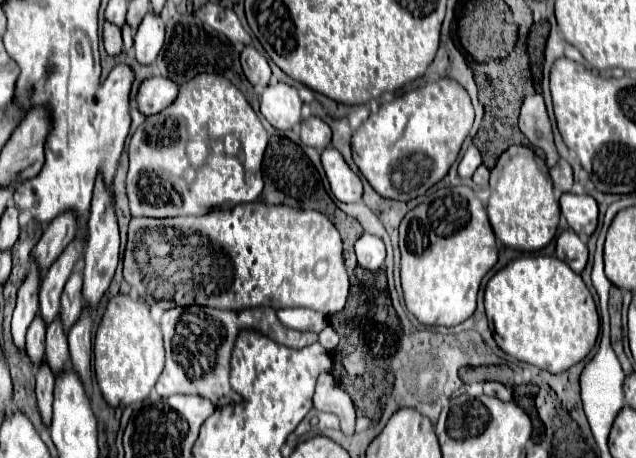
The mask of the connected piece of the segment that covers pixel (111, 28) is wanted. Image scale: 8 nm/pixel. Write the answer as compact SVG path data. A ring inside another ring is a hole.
M105 22L103 24L103 46L105 46L105 52L109 56L119 56L121 54L121 28L117 28L115 24L109 24Z

